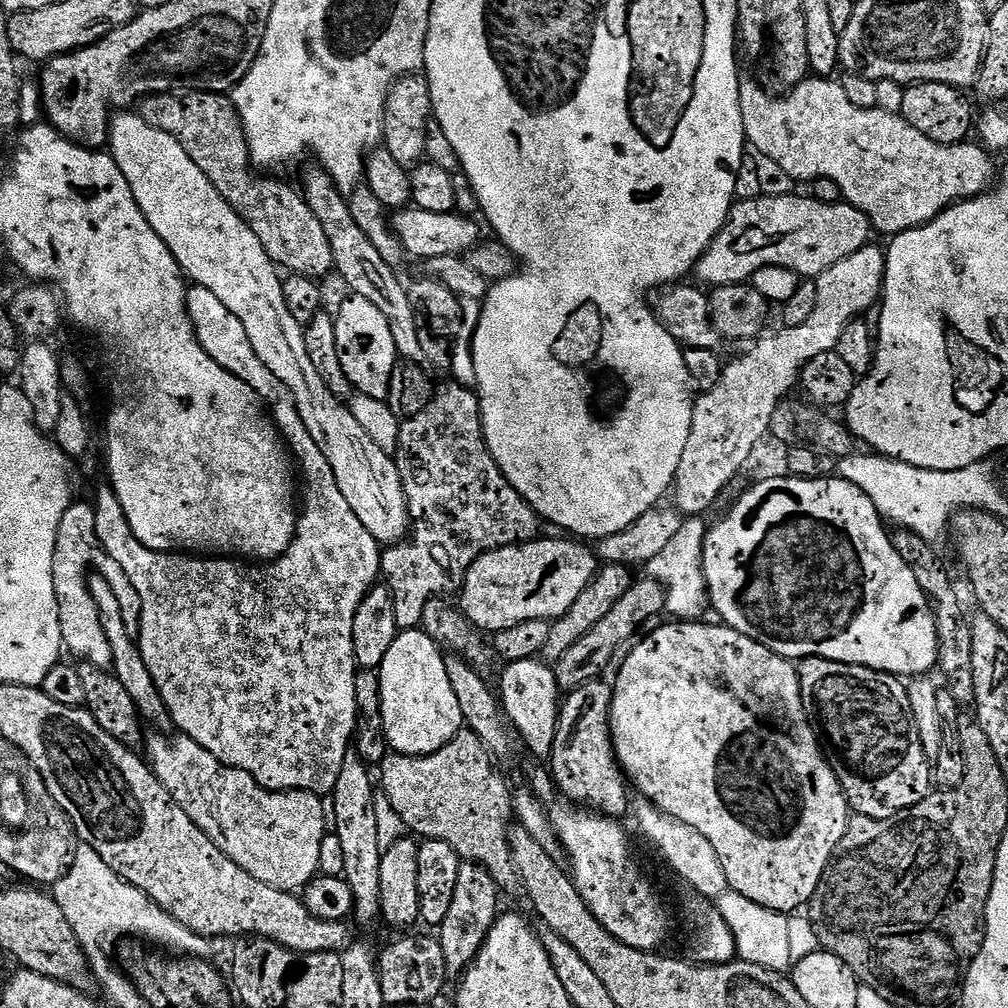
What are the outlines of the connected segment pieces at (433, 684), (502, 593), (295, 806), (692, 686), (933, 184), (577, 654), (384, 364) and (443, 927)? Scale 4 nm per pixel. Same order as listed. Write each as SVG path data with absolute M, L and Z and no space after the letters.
M404 630L397 635L394 646L386 650L386 658L380 664L380 697L382 698L382 722L386 726L386 738L393 753L406 756L428 756L446 746L465 727L462 706L450 686L446 675L445 653L436 641L422 630Z
M576 538L538 539L482 553L470 566L458 607L473 629L485 628L488 634L495 634L527 620L558 620L574 606L574 598L590 586L598 563L595 554L584 545L587 543Z
M164 734L156 735L160 736L149 735L146 740L146 760L152 772L172 795L172 801L186 810L228 858L251 877L280 891L295 893L316 879L327 827L317 793L269 792L253 776L226 766L189 736L180 734L177 740L167 740Z
M669 623L654 629L641 644L631 645L632 653L625 658L624 665L612 684L612 749L616 752L616 761L620 764L627 783L635 791L637 788L654 807L661 808L666 814L665 817L698 830L698 834L702 834L702 838L706 838L706 842L714 846L722 862L722 870L726 870L731 891L770 911L791 914L795 908L803 909L811 901L814 890L818 890L818 882L826 866L833 863L837 855L836 847L843 842L844 835L848 832L850 809L832 765L822 751L817 733L806 719L797 665L719 623Z
M744 78L740 82L740 109L742 110L742 126L744 127L745 141L758 146L762 154L766 154L771 161L778 162L782 170L786 170L790 178L796 182L802 182L802 180L811 182L821 180L822 178L830 178L834 182L838 182L841 197L847 203L853 204L858 210L865 212L873 229L877 233L885 232L885 237L891 238L897 236L899 232L905 232L911 228L921 228L923 224L929 224L930 221L935 220L940 213L952 207L953 204L962 200L970 200L973 196L984 195L985 192L993 187L994 181L997 179L998 171L996 172L995 166L992 165L993 157L979 143L939 144L934 142L930 138L926 138L926 134L918 134L918 130L914 130L912 126L907 124L901 115L884 112L883 109L877 106L859 108L858 105L851 104L848 101L847 94L844 93L843 86L835 84L835 79L809 78L802 81L797 88L791 89L787 94L773 94L767 88L757 83L755 79L753 80Z
M649 578L641 579L637 584L635 581L624 591L624 596L616 603L614 610L610 610L610 614L606 614L606 618L602 618L602 622L598 622L598 626L594 626L585 636L578 638L578 642L574 642L574 646L570 646L570 650L566 650L566 654L562 654L562 658L555 661L554 671L557 689L581 688L583 684L603 677L605 675L604 667L607 666L608 659L619 650L620 644L626 643L625 645L627 645L633 639L631 636L647 620L652 620L659 612L665 611L663 585Z
M355 294L348 296L340 304L340 312L335 313L336 329L338 330L338 362L342 362L342 370L346 378L350 378L353 389L361 396L369 396L375 400L387 401L390 390L390 378L396 365L398 355L395 348L394 337L390 332L390 325L374 303Z
M461 863L458 870L458 886L454 886L454 903L446 914L446 922L442 922L438 926L438 932L440 932L438 933L438 939L442 946L442 958L446 958L446 974L449 981L459 981L464 973L468 971L469 966L476 960L476 955L482 950L490 930L497 922L498 911L496 912L496 907L499 906L500 899L502 899L502 893L496 887L494 878L485 868L479 868L477 864Z

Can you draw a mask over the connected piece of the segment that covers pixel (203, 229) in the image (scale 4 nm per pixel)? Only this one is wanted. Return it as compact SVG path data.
M124 110L119 114L113 115L110 121L110 155L122 170L122 174L126 178L126 182L142 210L142 214L150 222L150 226L158 234L158 238L162 238L162 242L166 242L166 246L171 250L176 263L180 265L183 275L193 285L210 290L214 294L214 298L218 298L218 302L222 302L222 306L226 306L226 310L230 310L230 314L234 314L238 318L238 322L242 322L242 326L246 326L246 338L250 338L250 346L254 346L254 354L258 354L258 358L262 358L266 370L270 370L270 374L274 374L274 378L278 378L290 390L292 401L296 404L298 414L302 418L302 422L306 422L306 430L310 430L310 438L314 438L314 442L318 442L318 450L322 450L322 454L326 454L326 462L330 462L330 470L334 470L334 478L338 482L338 490L342 490L346 502L350 502L350 510L354 510L354 514L358 514L358 522L362 522L362 526L366 526L366 530L370 530L370 534L382 546L391 546L404 540L409 535L410 525L407 498L403 492L403 482L400 481L400 474L396 468L395 459L389 453L383 452L378 446L374 446L374 442L366 434L366 430L362 430L362 422L358 422L358 418L354 418L351 407L345 401L338 399L330 390L330 386L326 386L322 374L318 374L318 370L314 370L314 362L310 362L310 353L306 351L304 325L294 322L294 317L290 315L290 310L286 306L286 298L284 297L284 282L281 273L278 271L278 265L268 257L266 250L262 250L262 242L258 242L254 230L250 230L247 222L228 205L226 198L222 198L222 194L218 194L214 182L210 182L210 178L206 178L206 174L196 165L194 158L190 158L190 154L186 154L184 147L170 134L166 134L162 130L147 124L139 114L133 114L131 111Z

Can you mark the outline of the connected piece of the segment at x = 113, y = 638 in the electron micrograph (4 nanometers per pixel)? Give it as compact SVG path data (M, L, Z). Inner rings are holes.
M99 574L89 575L88 589L90 598L94 598L94 606L98 606L98 618L102 622L102 630L106 630L106 638L110 642L111 671L116 673L118 682L122 682L122 687L128 691L130 698L134 698L141 717L145 721L153 720L160 727L157 729L164 730L164 727L169 727L170 724L168 708L162 702L162 694L158 694L158 686L154 686L154 678L150 678L150 670L146 670L146 662L140 653L137 637L132 636L126 628L122 609L118 604L118 595L111 590L106 578Z

